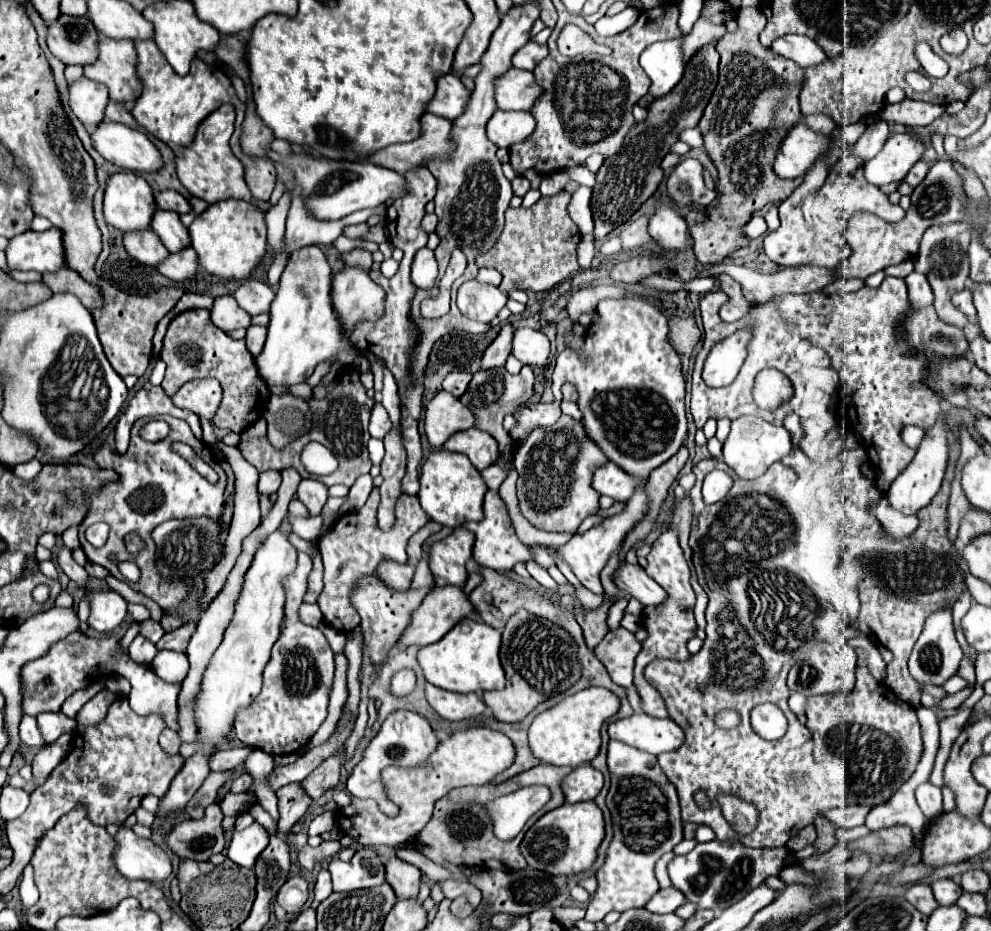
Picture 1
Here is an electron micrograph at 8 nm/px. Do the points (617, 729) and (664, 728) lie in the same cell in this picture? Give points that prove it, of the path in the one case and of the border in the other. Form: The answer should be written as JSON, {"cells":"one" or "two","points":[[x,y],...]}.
{"cells":"one","points":[[641,727]]}

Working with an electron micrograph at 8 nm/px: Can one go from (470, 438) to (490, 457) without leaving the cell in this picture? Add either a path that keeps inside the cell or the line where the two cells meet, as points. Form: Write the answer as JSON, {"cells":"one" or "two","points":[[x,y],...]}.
{"cells":"one","points":[[473,457]]}

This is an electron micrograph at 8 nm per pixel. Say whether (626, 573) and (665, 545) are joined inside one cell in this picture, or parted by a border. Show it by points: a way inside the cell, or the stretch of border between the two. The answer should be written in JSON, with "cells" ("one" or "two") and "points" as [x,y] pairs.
{"cells":"two","points":[[645,569],[647,575],[659,583],[667,592],[667,598],[662,605],[645,607]]}

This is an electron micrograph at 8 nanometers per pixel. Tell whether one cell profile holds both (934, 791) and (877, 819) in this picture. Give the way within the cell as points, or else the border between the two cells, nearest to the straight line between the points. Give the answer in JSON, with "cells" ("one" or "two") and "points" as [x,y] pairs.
{"cells":"two","points":[[929,780],[922,782],[915,789],[915,797],[917,803],[919,804],[921,811],[925,814],[925,817],[927,817],[927,819],[929,820]]}

